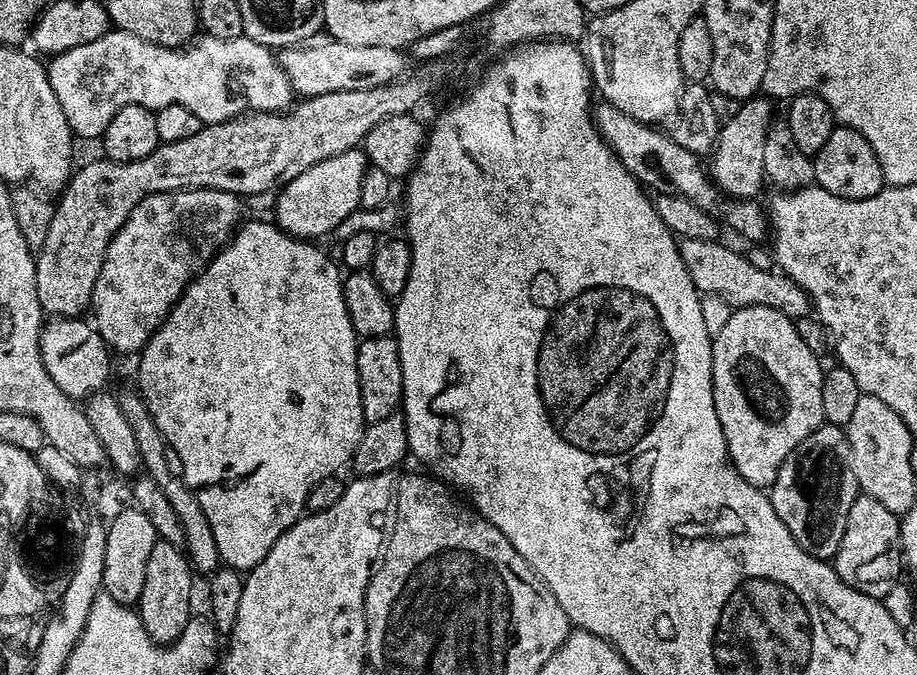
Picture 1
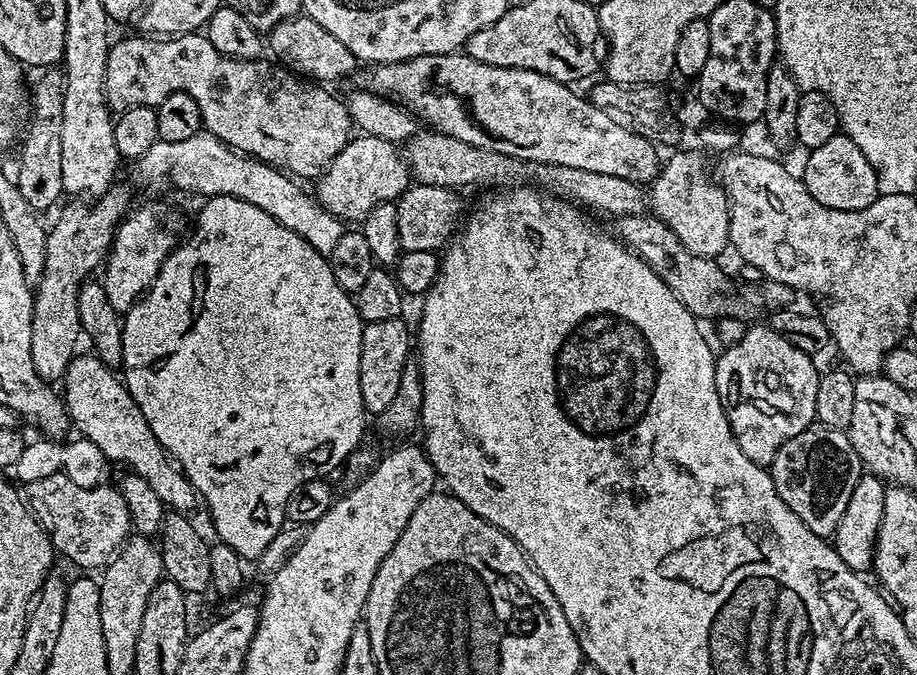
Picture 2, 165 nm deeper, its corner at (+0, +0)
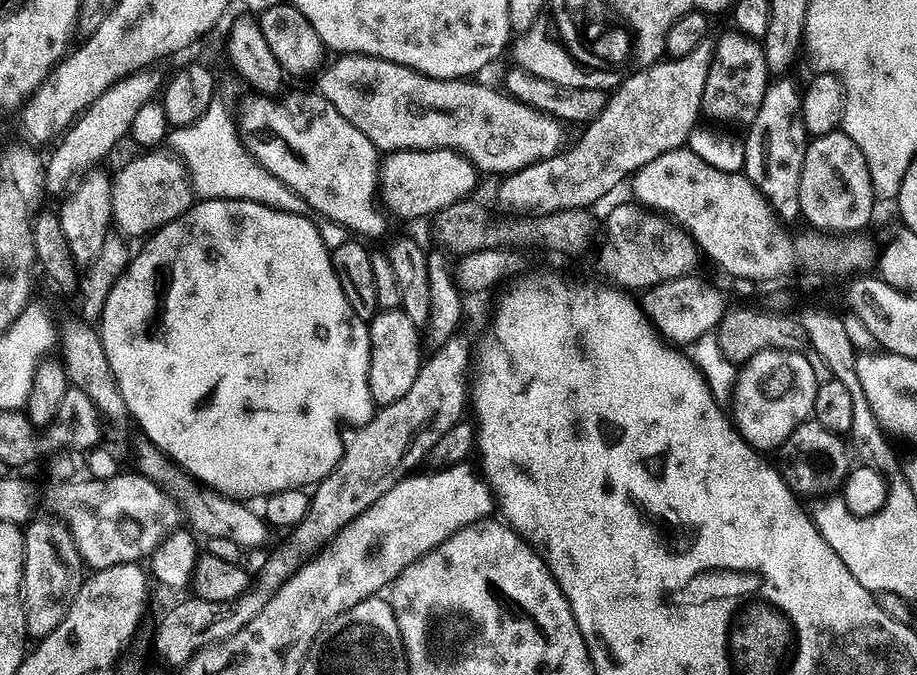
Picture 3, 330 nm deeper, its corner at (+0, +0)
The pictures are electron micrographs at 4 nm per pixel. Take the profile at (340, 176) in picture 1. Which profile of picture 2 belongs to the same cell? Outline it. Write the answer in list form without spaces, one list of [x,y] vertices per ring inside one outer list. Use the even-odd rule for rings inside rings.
[[[360,134],[349,139],[317,184],[314,195],[330,214],[345,222],[363,222],[379,204],[399,201],[410,187],[410,169],[397,145],[386,138]]]

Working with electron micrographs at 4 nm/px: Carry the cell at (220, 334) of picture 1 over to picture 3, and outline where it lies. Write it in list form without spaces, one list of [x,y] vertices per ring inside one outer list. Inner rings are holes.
[[[201,199],[174,218],[174,222],[157,228],[143,244],[144,252],[137,251],[133,255],[128,269],[118,282],[114,282],[98,317],[98,331],[117,390],[125,399],[131,419],[144,431],[141,433],[205,489],[213,488],[233,501],[248,502],[251,496],[263,498],[278,490],[319,484],[330,470],[334,470],[344,453],[345,441],[340,440],[340,424],[359,426],[370,422],[374,405],[368,385],[368,325],[350,310],[350,302],[346,302],[346,294],[342,294],[342,286],[338,286],[338,274],[334,274],[332,253],[322,238],[318,238],[314,222],[249,200]]]

